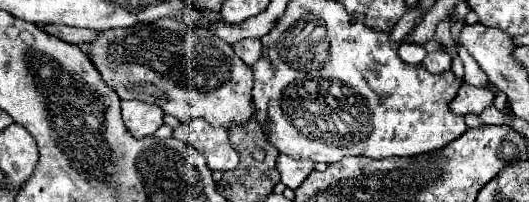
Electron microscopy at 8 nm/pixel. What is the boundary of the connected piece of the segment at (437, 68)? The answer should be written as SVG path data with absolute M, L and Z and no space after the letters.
M437 50L435 54L427 54L427 58L423 60L423 66L427 72L431 74L443 74L451 70L451 56L443 50Z

